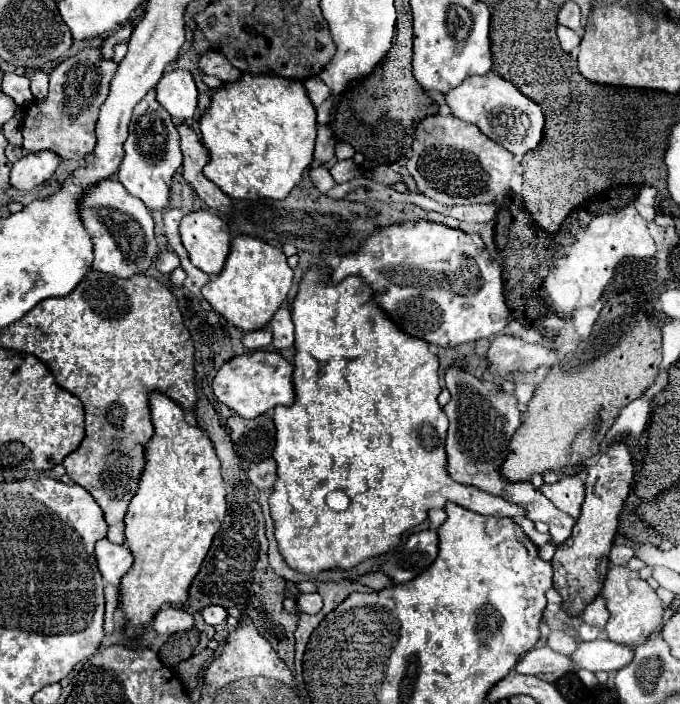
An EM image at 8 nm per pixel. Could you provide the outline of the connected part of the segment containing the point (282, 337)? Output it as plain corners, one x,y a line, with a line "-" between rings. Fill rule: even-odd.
282,306
276,312
276,316
270,320
270,328
272,328
272,334
274,334
272,346
276,350
284,350
284,348
294,344
294,324
290,320
290,310
286,306

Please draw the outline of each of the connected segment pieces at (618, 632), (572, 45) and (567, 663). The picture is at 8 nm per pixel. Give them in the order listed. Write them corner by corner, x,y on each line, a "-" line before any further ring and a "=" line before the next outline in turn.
612,566
600,596
606,600
606,608
610,612
610,620
604,629
609,639
636,648
646,641
646,636
660,626
660,600
656,592
638,576
638,572
628,566
=
558,26
558,40
560,40
560,46
564,52
574,52
580,44
580,34
570,30
570,28
=
538,648
538,650
530,650
522,662
516,664
516,672
518,674
542,674
542,672
568,672
570,668
574,668
574,660
572,656
564,656
560,652
554,652
552,648

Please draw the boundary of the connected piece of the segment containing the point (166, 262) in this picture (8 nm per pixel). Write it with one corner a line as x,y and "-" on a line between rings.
164,250
158,254
156,258
156,268
164,274
170,274
172,270
176,270
180,266
180,258
172,252
172,250

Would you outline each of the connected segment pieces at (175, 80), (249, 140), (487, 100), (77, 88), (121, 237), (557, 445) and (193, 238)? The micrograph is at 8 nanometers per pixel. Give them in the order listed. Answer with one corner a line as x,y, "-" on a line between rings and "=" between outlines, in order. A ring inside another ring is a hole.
166,70
156,84
156,100
174,118
188,120
198,106
198,90
188,70
=
244,72
238,82
224,82
212,92
210,106
198,120
202,140
210,150
210,162
204,166
208,180
218,184
232,198
274,198
282,200
300,182
304,168
312,162
316,140
316,108
308,98
302,80
282,76
252,76
=
494,70
488,72
484,78
466,78
456,90
450,90
446,94
446,104
456,118
478,126
490,140
498,142
518,158
526,152
532,152
542,142
544,116
540,106
524,96
514,84
494,74
=
84,46
78,52
60,60
60,64
50,72
50,90
42,102
30,102
24,108
22,126
22,146
28,152
50,150
60,158
82,160
96,146
96,118
100,106
108,98
110,80
118,64
110,58
106,60
98,46
=
116,180
100,182
100,190
84,202
84,226
88,226
88,234
92,234
94,240
94,270
116,278
130,278
146,272
158,254
154,220
148,208
=
606,302
596,324
592,326
590,338
582,340
574,352
570,352
560,366
552,366
542,384
538,384
528,410
524,412
522,426
516,430
508,444
508,456
500,466
500,474
506,482
530,482
532,474
544,474
552,470
556,474
576,474
580,472
590,456
600,452
600,442
614,422
614,416
632,400
642,396
656,380
658,364
662,362
660,350
660,328
650,324
650,318
636,308
=
196,210
180,220
180,238
196,268
214,276
230,252
228,224
208,210

